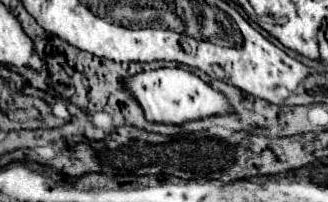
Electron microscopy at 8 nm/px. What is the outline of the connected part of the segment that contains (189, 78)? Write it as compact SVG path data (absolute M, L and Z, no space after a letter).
M161 68L135 74L133 78L125 78L123 86L133 94L133 98L143 106L147 120L181 124L187 120L197 120L213 114L225 114L229 110L227 98L205 84L201 78L183 68Z

